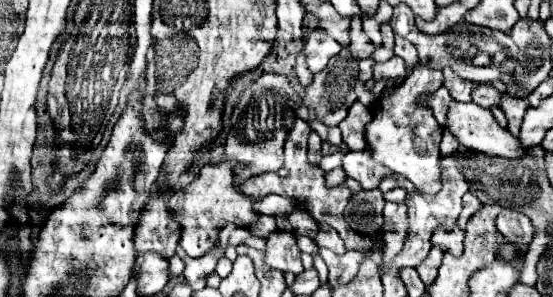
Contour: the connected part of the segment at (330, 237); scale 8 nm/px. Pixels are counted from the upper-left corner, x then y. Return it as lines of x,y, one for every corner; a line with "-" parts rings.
322,226
322,228
318,230
318,234
316,234
316,244
318,244
320,248
328,248
328,250
332,250
332,252
336,252
336,254
344,254
344,252
346,252
344,242
340,240
338,232
336,232
334,228
328,228
328,226

